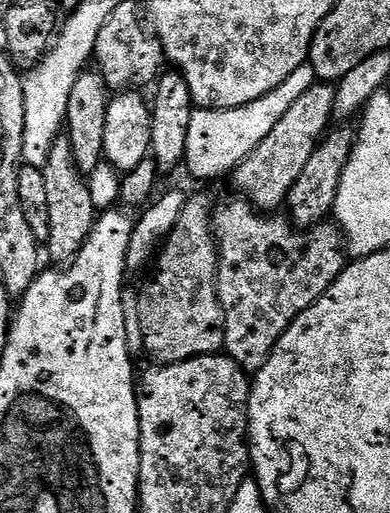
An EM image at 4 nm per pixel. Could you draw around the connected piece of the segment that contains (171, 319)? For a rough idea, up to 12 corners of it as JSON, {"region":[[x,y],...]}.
{"region":[[187,197],[139,293],[145,353],[219,353],[212,205]]}

